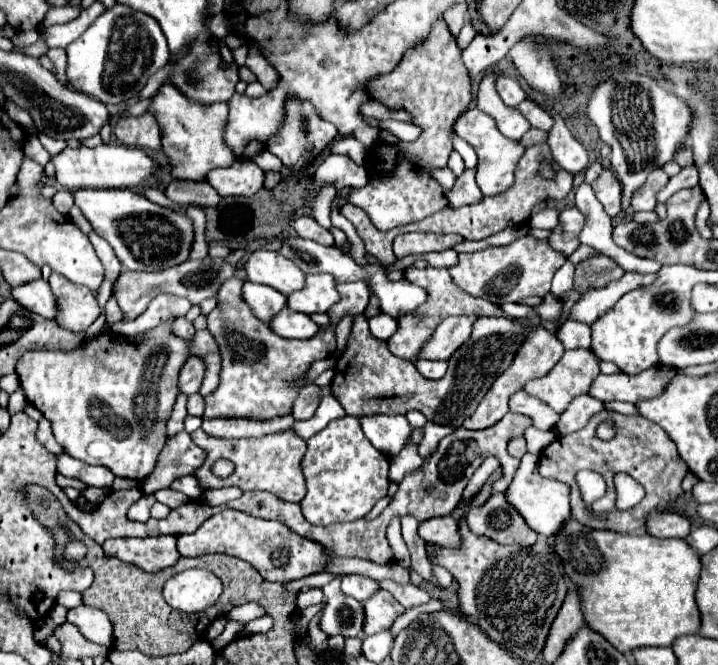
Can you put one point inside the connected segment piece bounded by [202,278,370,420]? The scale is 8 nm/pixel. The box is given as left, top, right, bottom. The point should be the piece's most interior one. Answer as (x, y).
(262, 374)

